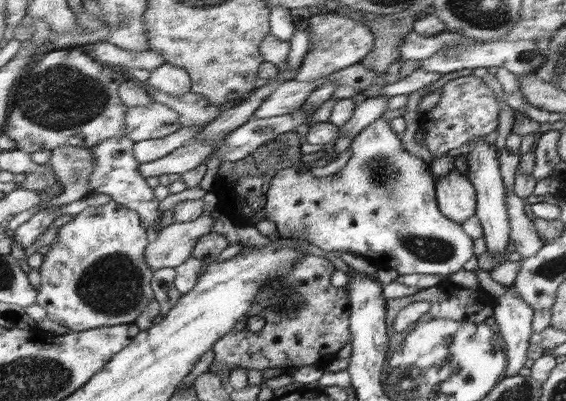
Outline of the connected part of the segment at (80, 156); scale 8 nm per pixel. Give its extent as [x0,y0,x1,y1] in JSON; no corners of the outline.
[47,145,95,207]

